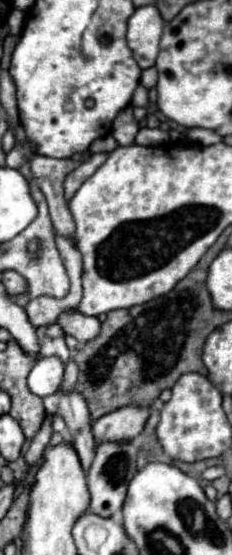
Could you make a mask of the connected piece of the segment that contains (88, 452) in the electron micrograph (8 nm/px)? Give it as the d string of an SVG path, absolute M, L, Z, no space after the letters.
M56 392L52 396L42 398L46 412L64 416L68 430L74 438L74 450L80 456L82 466L88 470L92 458L94 458L94 436L92 436L92 424L90 414L86 410L86 402L78 392Z

